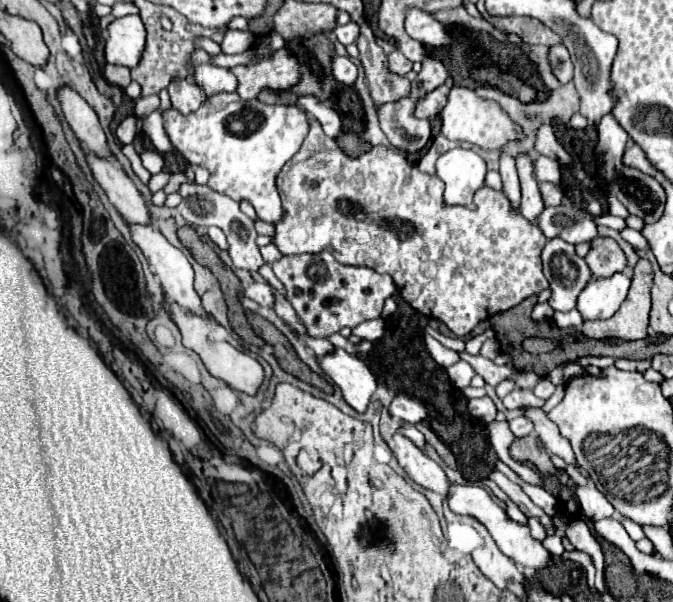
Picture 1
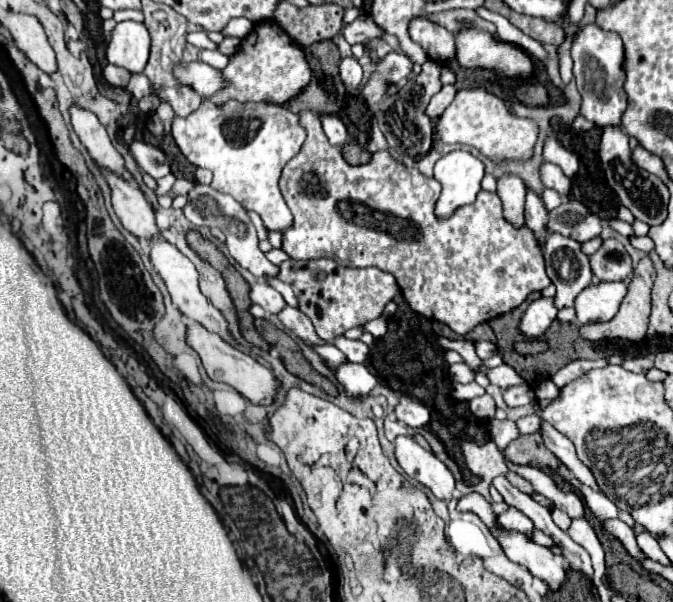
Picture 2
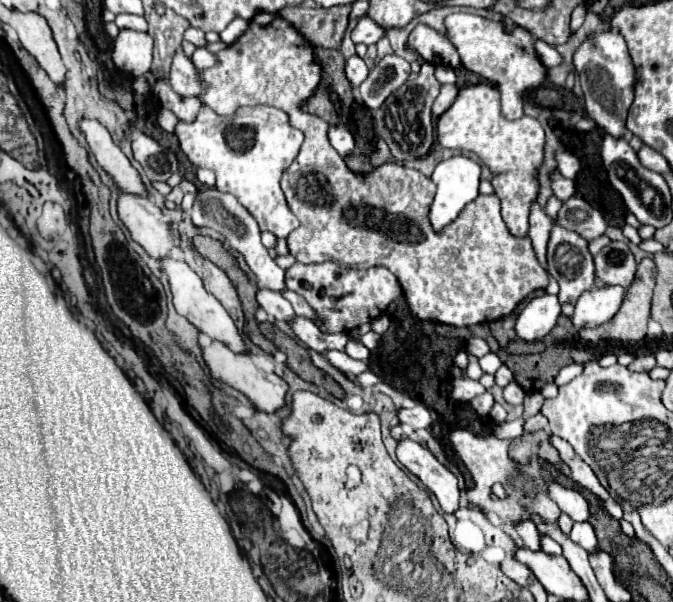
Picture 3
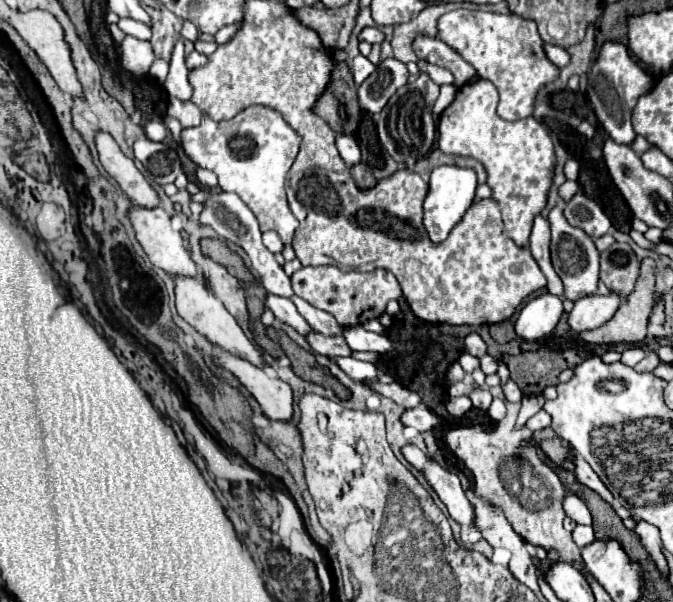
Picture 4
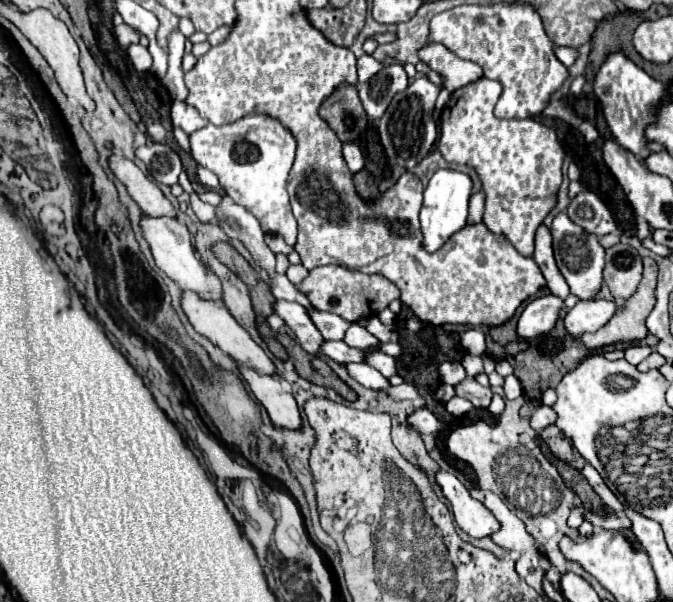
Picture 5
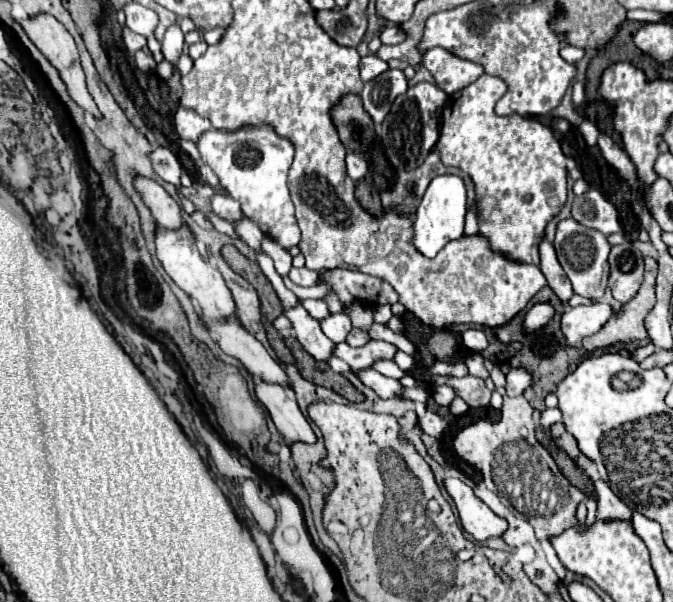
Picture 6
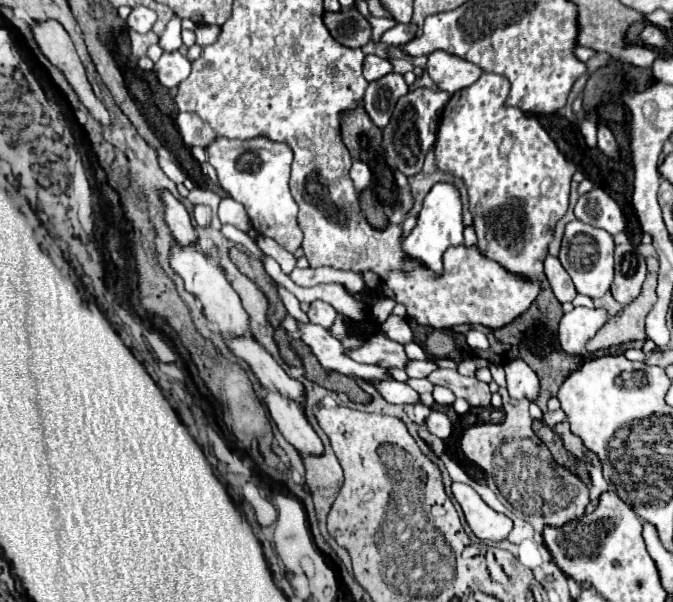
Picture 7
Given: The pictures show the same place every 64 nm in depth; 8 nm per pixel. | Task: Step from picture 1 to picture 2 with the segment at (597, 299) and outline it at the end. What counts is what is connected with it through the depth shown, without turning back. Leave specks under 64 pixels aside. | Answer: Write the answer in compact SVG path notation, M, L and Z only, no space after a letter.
M624 282L590 284L576 298L576 318L578 318L576 326L612 320L624 296L626 296Z

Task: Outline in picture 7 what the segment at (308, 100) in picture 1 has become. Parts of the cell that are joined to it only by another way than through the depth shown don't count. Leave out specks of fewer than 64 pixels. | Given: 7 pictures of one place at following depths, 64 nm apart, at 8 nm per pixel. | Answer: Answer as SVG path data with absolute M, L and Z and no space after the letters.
M354 160L352 164L352 170L350 170L350 176L354 180L354 186L356 186L356 192L364 192L370 188L370 180L372 180L372 174L370 174L370 168L360 162L360 160Z

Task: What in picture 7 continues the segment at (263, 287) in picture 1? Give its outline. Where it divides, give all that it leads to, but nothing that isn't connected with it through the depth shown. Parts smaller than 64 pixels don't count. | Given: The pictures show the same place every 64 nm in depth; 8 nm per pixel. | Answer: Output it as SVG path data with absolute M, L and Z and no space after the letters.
M300 322L300 330L302 330L302 342L312 348L314 356L320 360L320 364L324 368L338 372L338 374L344 374L348 378L370 382L370 384L394 380L386 368L358 364L352 358L348 358L340 340L336 340L326 328Z

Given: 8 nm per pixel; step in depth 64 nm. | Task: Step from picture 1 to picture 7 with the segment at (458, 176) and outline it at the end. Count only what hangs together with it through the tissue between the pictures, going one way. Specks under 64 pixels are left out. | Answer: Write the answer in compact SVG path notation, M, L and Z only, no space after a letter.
M434 184L434 188L428 192L428 196L424 198L424 206L422 212L418 216L418 224L412 230L412 234L408 238L404 238L402 242L402 252L404 258L410 260L418 260L420 264L424 264L428 270L432 270L436 276L444 274L442 268L442 256L448 248L452 246L460 246L464 242L462 236L462 202L460 202L460 194L452 184Z

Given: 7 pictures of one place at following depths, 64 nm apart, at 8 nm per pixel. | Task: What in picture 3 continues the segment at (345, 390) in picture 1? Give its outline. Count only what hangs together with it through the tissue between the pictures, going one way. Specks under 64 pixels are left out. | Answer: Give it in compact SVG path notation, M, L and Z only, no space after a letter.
M364 372L364 374L360 374L360 376L350 376L350 380L358 382L362 388L370 388L370 386L374 386L376 382L382 381L379 376L372 374L372 372Z

